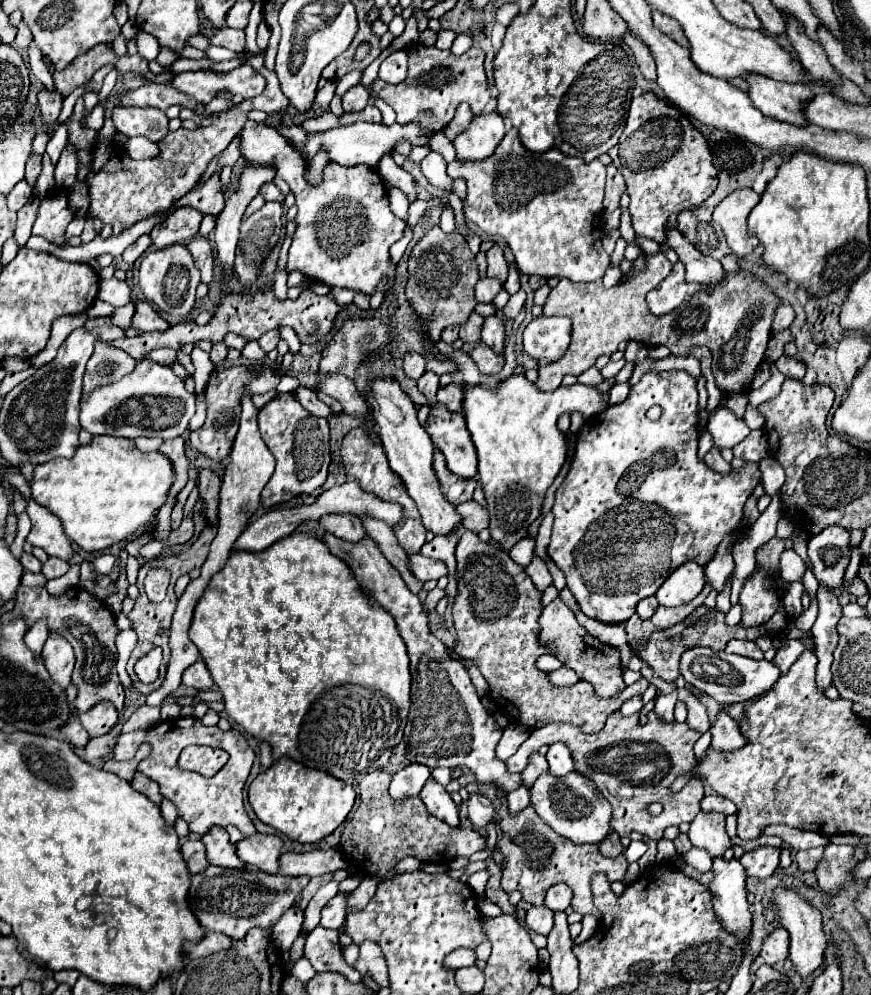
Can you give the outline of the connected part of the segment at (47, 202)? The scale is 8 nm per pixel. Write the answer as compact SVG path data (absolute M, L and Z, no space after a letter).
M65 193L65 197L61 195L47 195L41 199L39 209L37 209L37 219L33 223L33 235L41 235L45 237L49 243L61 247L65 243L65 229L67 225L73 221L73 211L69 209L69 193Z

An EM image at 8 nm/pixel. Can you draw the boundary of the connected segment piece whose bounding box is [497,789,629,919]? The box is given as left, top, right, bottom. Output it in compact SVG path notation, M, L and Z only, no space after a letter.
M497 789L497 797L501 801L499 817L501 817L501 831L503 837L499 841L499 849L505 857L505 867L503 867L503 877L501 877L501 887L505 893L521 891L523 901L531 905L543 905L543 897L549 887L557 883L569 883L573 889L573 911L581 915L595 915L597 919L599 913L591 901L591 877L595 873L607 873L609 881L625 881L627 873L627 859L621 853L619 857L603 857L597 849L597 845L573 845L573 841L567 841L567 837L555 833L529 805L523 811L511 815L509 805L507 805L507 793L503 789Z

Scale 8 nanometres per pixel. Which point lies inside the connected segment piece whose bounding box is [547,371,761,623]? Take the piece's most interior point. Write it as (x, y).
(636, 488)

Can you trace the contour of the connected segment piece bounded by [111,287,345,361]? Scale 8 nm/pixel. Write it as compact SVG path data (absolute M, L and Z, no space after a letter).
M265 287L265 289L257 289L257 291L249 291L241 297L231 297L231 299L221 299L219 305L217 305L217 311L213 315L213 319L207 323L207 325L198 325L195 322L184 322L181 325L173 325L169 331L163 331L163 333L157 333L157 331L149 331L149 333L141 333L133 339L127 339L127 337L121 337L121 339L115 339L111 345L127 351L135 361L141 361L145 357L145 353L149 353L151 349L157 349L157 347L173 347L173 349L179 349L187 343L197 343L201 339L207 339L211 343L219 343L223 341L223 337L227 333L237 333L237 335L243 335L247 339L259 339L263 333L271 331L271 329L279 329L279 327L293 327L295 333L299 335L301 343L317 343L321 337L325 337L331 329L333 329L333 323L337 319L337 315L345 309L345 305L339 305L333 297L325 295L317 295L313 289L305 289L297 301L279 301L271 287Z

